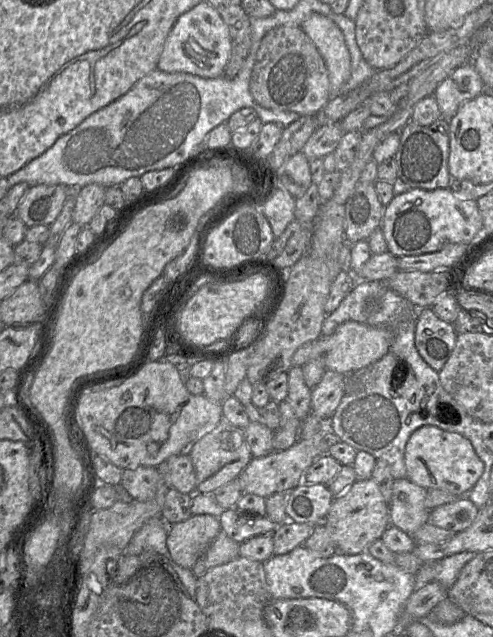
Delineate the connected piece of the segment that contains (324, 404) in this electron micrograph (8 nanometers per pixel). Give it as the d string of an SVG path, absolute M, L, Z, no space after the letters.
M326 370L320 382L311 390L310 411L322 420L330 420L345 394L345 375Z

